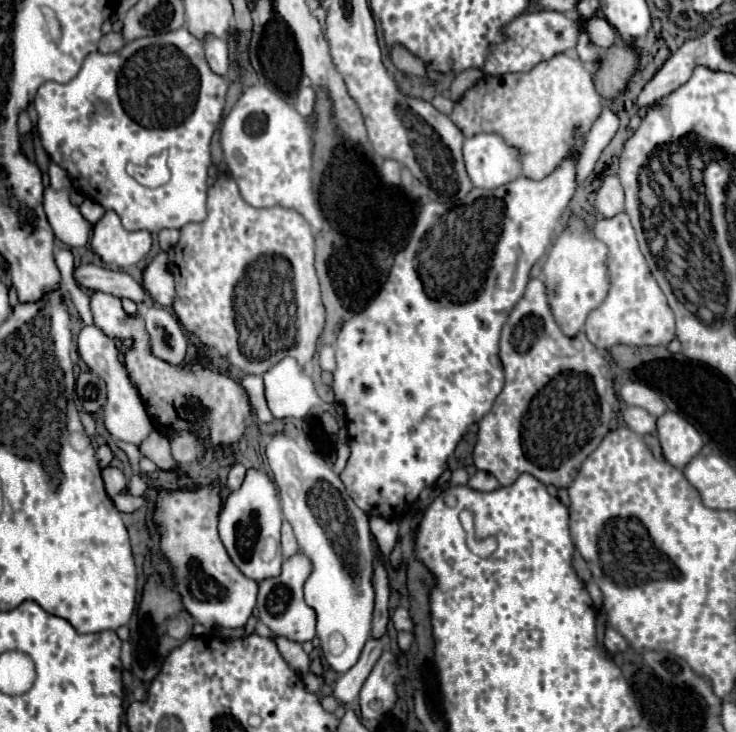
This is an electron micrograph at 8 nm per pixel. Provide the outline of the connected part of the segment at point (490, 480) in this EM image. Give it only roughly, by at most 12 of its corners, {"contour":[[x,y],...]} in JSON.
{"contour":[[485,471],[469,479],[467,485],[475,491],[493,491],[497,479]]}

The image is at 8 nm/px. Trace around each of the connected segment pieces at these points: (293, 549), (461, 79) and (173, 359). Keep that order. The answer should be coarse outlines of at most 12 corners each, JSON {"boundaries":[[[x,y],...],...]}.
{"boundaries":[[[283,521],[281,543],[283,559],[297,553],[297,541],[293,529]],[[467,69],[451,83],[451,99],[457,101],[485,73]],[[151,305],[143,319],[159,359],[183,363],[187,341],[167,307]]]}

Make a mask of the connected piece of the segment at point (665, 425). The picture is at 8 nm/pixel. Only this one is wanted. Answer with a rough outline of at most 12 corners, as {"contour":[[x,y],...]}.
{"contour":[[673,411],[657,419],[665,461],[683,469],[703,447],[699,431]]}

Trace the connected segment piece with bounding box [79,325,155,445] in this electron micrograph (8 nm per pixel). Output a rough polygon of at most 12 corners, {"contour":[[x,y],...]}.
{"contour":[[95,325],[79,355],[107,388],[105,427],[141,445],[155,429],[117,361],[117,345]]}

